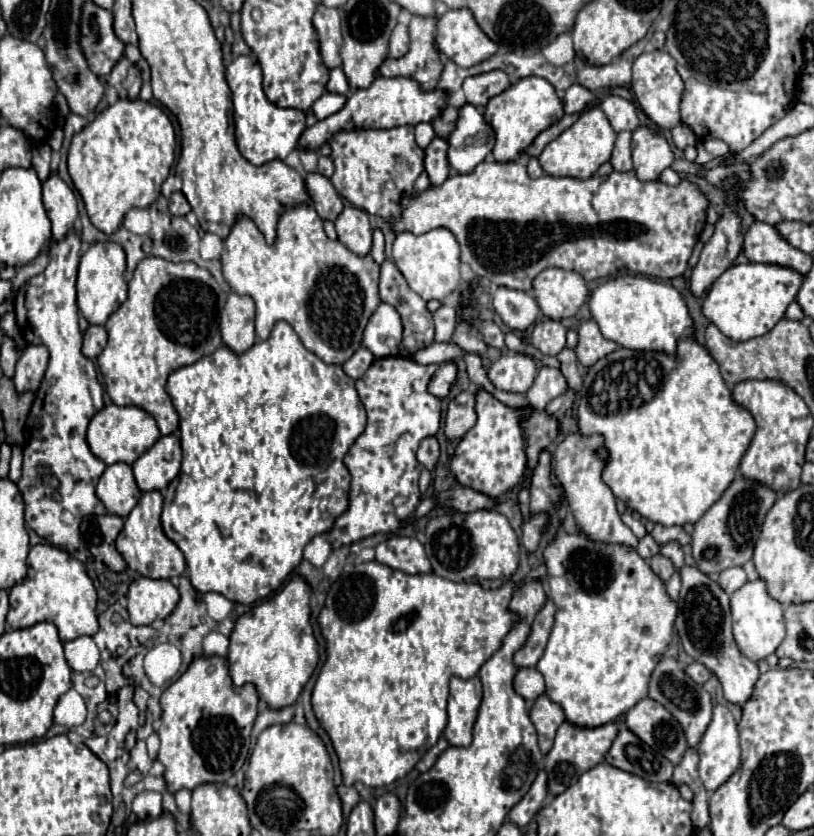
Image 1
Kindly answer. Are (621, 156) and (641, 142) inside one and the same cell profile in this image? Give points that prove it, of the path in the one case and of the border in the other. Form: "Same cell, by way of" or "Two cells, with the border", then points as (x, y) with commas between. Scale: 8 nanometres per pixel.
Two cells, with the border (633, 132), (631, 141), (633, 169)

